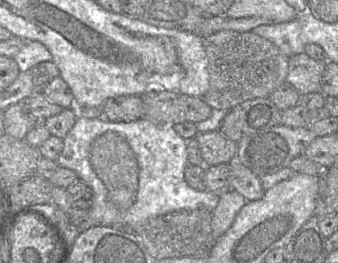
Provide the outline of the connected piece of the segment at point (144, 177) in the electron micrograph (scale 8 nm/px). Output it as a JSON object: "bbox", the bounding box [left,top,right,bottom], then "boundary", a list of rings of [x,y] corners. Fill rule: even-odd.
{"bbox":[57,116,219,226],"boundary":[[[78,116],[72,129],[63,139],[64,147],[57,159],[59,167],[64,167],[75,171],[79,179],[84,181],[93,191],[93,203],[89,209],[93,226],[120,226],[120,225],[135,225],[137,222],[142,222],[147,218],[163,215],[180,209],[197,209],[205,208],[213,211],[218,202],[219,196],[206,191],[197,191],[191,188],[185,181],[185,168],[188,165],[187,161],[187,141],[179,136],[174,127],[170,124],[155,124],[146,118],[141,118],[133,122],[111,122],[103,117],[87,117]]]}

